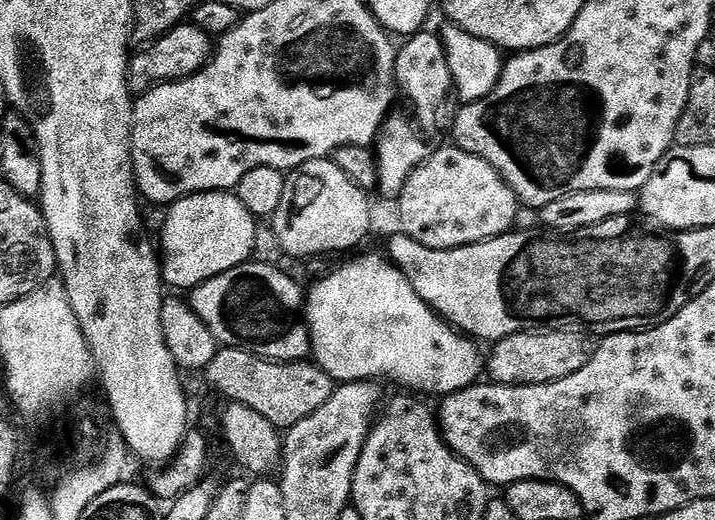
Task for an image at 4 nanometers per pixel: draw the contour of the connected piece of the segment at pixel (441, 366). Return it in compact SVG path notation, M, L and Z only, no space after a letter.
M360 256L334 269L312 289L307 289L306 319L312 339L311 359L340 384L353 384L359 380L380 382L383 376L389 376L394 383L404 387L401 389L437 398L452 396L472 387L482 376L482 356L480 360L480 352L475 348L477 345L437 316L418 298L414 286L410 286L395 264L380 256Z

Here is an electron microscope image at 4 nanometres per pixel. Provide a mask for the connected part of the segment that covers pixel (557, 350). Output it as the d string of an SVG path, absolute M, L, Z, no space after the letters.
M523 332L507 336L505 340L497 340L491 345L492 357L487 357L486 372L497 384L552 384L555 380L566 378L570 374L578 374L586 362L596 352L597 341L587 332Z

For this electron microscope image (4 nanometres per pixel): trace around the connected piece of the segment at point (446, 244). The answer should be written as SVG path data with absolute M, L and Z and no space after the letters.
M455 146L440 147L426 163L414 170L414 174L410 174L410 182L406 182L406 190L402 190L398 204L403 235L434 250L470 246L513 231L518 207L512 188L498 174L498 170L490 166L490 162Z

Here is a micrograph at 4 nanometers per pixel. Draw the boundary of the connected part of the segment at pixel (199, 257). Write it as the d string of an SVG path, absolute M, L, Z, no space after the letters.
M231 191L199 192L184 196L174 201L167 212L164 248L162 244L162 279L169 289L191 290L253 259L258 220Z

